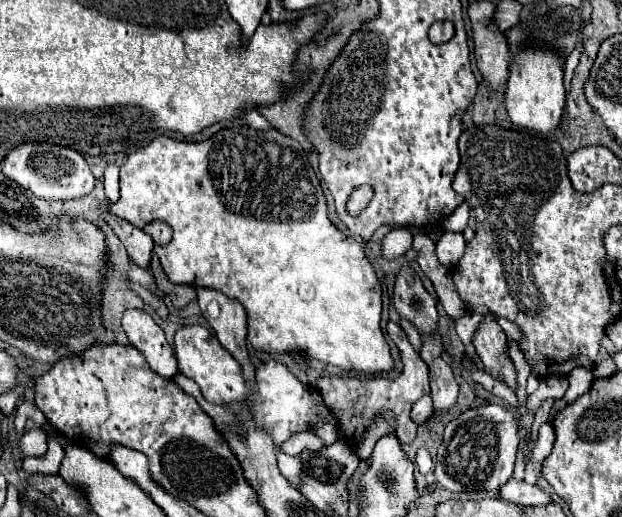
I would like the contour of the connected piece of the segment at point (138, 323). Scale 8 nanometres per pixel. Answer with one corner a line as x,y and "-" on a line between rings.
127,309
123,313
123,329
135,349
139,349
147,363
163,377
173,377
177,373
177,361
173,349
165,339
163,329
153,321
153,317
143,309

